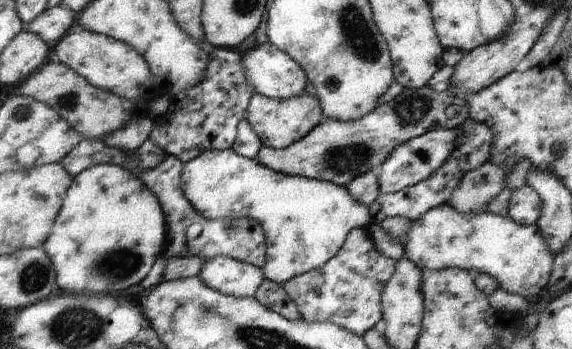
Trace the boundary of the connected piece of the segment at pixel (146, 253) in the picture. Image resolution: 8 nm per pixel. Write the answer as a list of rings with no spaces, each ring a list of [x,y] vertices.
[[[101,163],[73,178],[43,250],[54,266],[56,284],[65,293],[115,296],[127,292],[130,286],[136,286],[146,278],[154,262],[163,254],[167,231],[166,216],[156,194],[150,192],[131,170]]]

